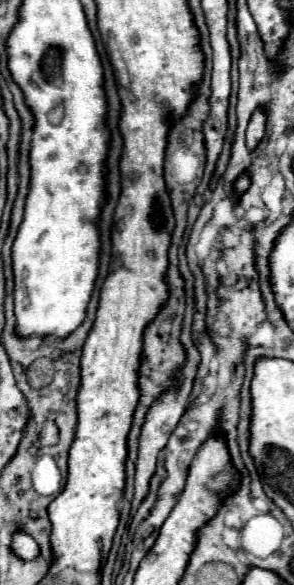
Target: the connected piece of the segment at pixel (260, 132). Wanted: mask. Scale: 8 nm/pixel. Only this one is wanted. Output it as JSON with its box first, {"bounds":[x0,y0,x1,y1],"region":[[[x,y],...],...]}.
{"bounds":[247,108,267,152],"region":[[[257,108],[253,112],[253,118],[251,118],[249,128],[247,128],[247,148],[249,148],[249,152],[253,152],[259,146],[259,142],[265,138],[265,124],[267,124],[265,108]]]}

